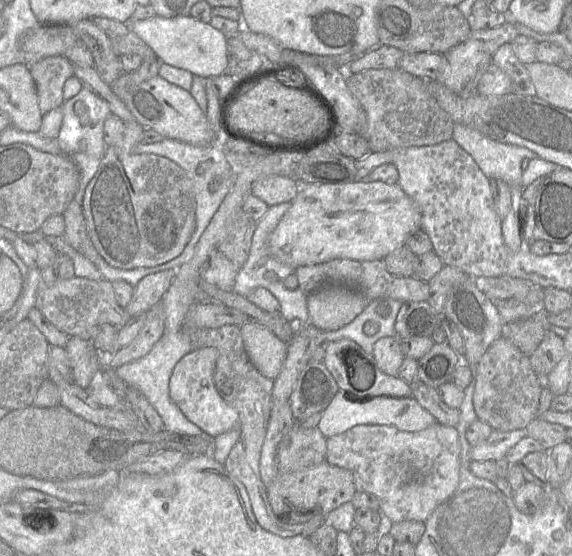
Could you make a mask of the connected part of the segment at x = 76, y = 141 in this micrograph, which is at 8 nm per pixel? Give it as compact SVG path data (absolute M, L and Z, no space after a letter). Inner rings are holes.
M84 87L77 95L64 101L62 108L63 120L57 140L61 153L71 158L79 170L79 187L75 198L82 204L85 189L96 174L107 147L104 142L104 121L112 112L107 101ZM78 101L83 102L88 108L87 125L81 124L79 117L74 111L74 105Z

